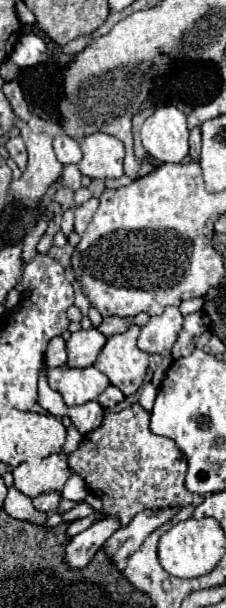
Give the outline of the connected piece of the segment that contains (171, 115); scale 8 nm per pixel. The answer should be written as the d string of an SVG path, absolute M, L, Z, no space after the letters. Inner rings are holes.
M168 104L158 108L142 124L142 144L160 162L182 162L188 156L188 124L182 108Z

